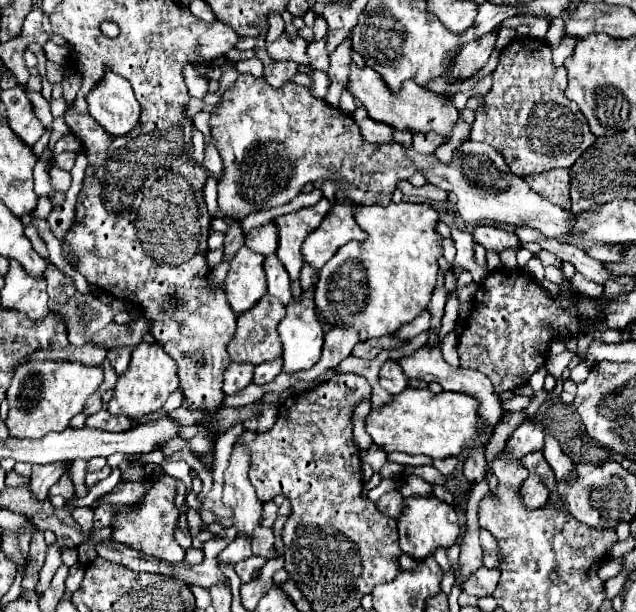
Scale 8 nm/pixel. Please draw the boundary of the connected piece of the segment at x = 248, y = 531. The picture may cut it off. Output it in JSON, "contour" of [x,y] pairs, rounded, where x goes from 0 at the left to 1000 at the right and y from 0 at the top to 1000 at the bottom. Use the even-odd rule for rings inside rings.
{"contour":[[[371,727],[362,743],[362,760],[352,770],[352,806],[349,822],[365,832],[365,861],[396,881],[403,861],[409,861],[412,848],[412,819],[406,819],[399,796],[390,786],[393,740],[390,730]]]}

